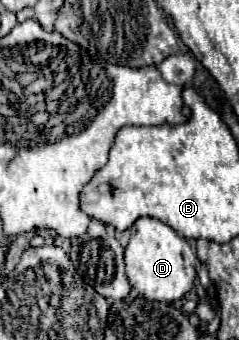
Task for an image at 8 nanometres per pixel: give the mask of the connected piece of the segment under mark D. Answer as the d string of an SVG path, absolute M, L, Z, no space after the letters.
M138 218L132 228L132 236L126 246L126 274L132 288L146 300L174 302L190 292L194 284L194 262L198 259L194 247L184 238L180 238L168 224L156 218Z

